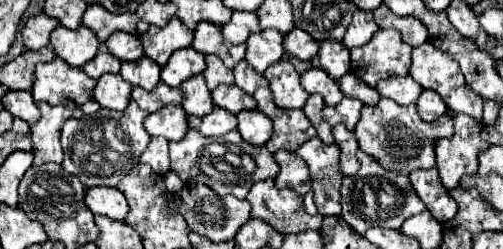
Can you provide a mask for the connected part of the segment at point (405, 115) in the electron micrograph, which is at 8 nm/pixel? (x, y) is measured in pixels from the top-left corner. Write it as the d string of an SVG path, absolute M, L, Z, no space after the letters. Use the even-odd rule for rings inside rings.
M382 98L376 106L364 106L360 120L354 128L358 146L362 152L366 152L368 156L372 156L382 168L392 170L392 172L400 172L400 174L410 174L416 168L434 168L436 166L436 152L434 152L434 144L440 138L450 138L452 136L452 116L444 114L434 122L424 122L418 112L416 106L400 106L394 100ZM394 138L408 138L408 144L402 144L400 140Z

